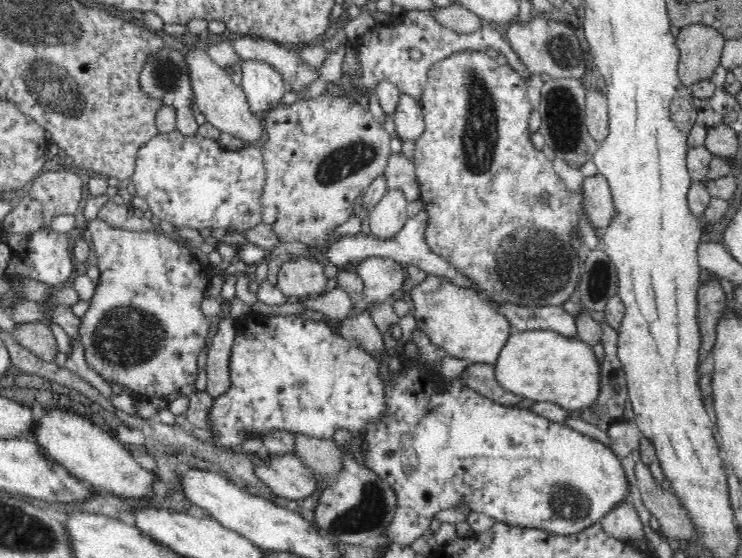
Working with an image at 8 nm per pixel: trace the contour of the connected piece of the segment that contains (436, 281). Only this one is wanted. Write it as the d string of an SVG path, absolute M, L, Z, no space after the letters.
M428 274L424 282L416 284L405 296L411 302L419 330L452 358L493 365L511 334L509 320L478 292L457 283L448 284L436 274Z

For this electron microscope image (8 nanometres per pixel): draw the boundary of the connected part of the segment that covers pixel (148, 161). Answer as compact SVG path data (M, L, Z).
M172 129L168 133L156 133L139 146L135 152L134 172L131 174L130 182L134 184L137 196L148 203L149 210L152 210L155 221L166 220L175 227L187 226L200 231L202 228L232 228L232 230L248 230L251 226L262 223L261 196L267 180L265 169L265 156L262 154L260 145L248 145L240 150L228 150L223 148L219 141L202 137L198 133L182 133L178 129Z

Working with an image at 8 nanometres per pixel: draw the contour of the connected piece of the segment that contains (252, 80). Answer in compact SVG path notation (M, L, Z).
M242 60L242 85L250 110L264 116L281 106L284 93L288 91L280 73L266 61Z

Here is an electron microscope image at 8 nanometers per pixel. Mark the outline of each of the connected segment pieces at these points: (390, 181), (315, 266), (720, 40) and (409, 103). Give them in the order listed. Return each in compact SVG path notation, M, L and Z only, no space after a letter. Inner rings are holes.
M392 153L384 173L385 190L398 189L408 203L421 196L418 179L415 178L414 161L406 158L404 153Z
M300 256L297 261L285 261L278 271L277 287L288 296L312 297L326 293L329 276L324 274L324 264Z
M686 25L680 29L674 42L679 52L677 73L685 87L709 79L714 74L714 70L720 66L725 40L714 28L705 25Z
M401 95L399 98L397 109L392 116L396 133L402 140L415 142L425 129L421 103L406 95Z

